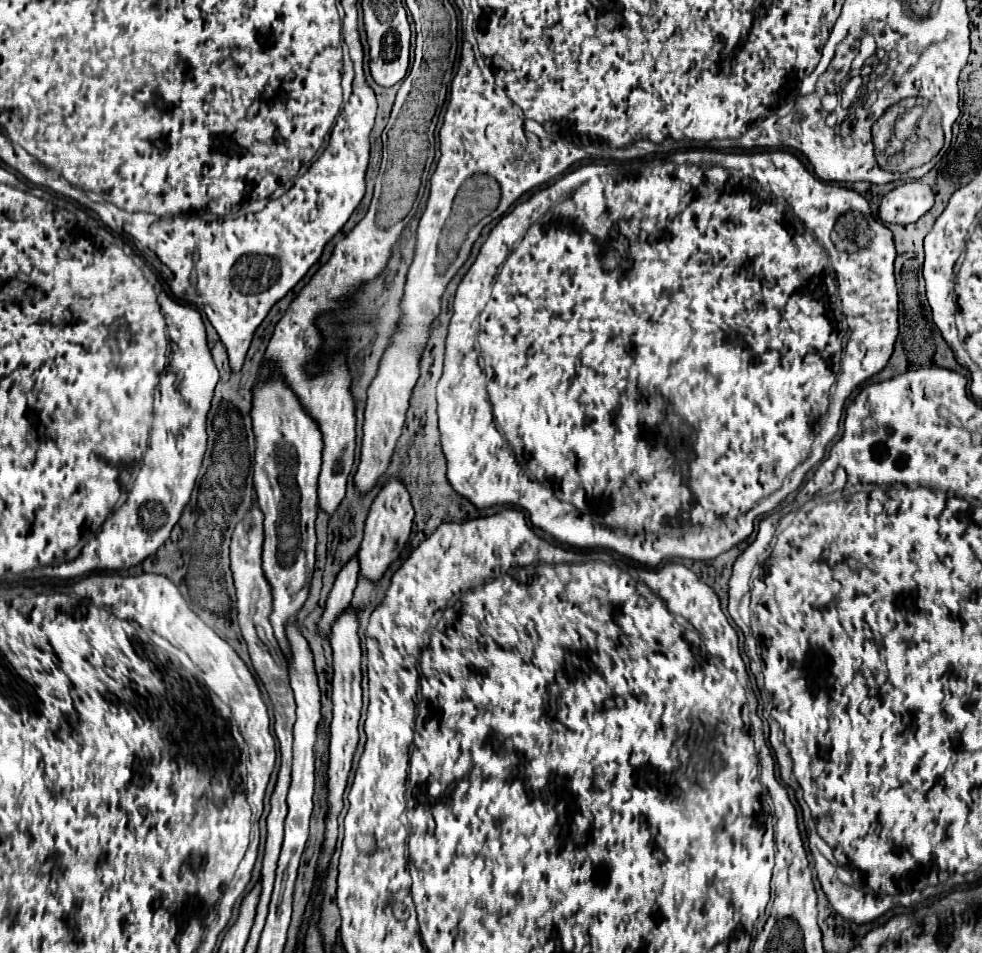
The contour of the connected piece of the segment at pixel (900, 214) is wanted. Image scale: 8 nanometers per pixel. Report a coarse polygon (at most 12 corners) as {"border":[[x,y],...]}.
{"border":[[913,180],[883,196],[879,216],[911,224],[933,208],[931,186]]}

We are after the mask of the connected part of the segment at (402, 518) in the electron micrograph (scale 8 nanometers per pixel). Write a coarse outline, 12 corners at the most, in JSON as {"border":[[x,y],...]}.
{"border":[[399,476],[373,500],[357,552],[379,580],[411,534],[413,506]]}

